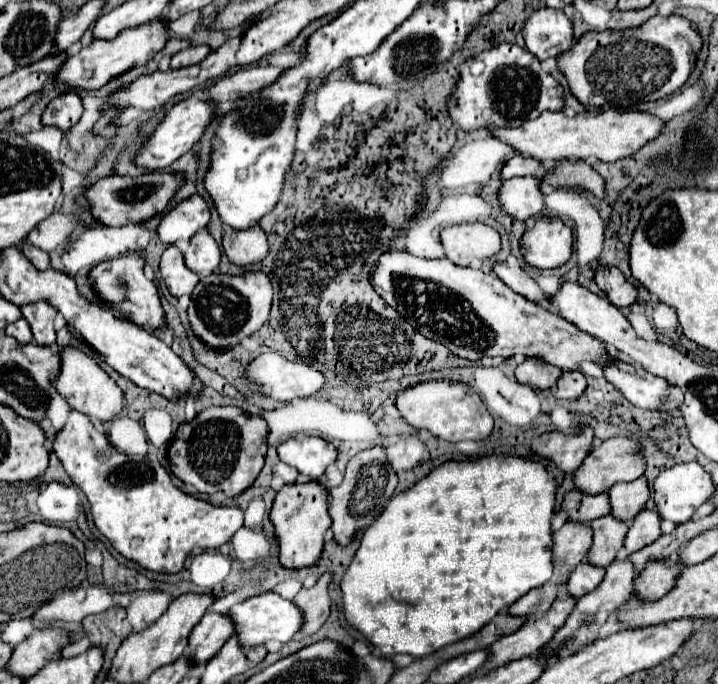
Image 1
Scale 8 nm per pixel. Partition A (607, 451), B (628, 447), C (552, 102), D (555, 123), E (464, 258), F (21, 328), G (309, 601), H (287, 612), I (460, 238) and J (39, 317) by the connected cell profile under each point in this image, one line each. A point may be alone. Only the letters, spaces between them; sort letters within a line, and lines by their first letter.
A B
C
D
E I
F
G
H
J

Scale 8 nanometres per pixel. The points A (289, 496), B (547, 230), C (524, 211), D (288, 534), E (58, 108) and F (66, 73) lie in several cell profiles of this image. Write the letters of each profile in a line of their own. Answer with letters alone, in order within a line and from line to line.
A D
B
C
E
F

